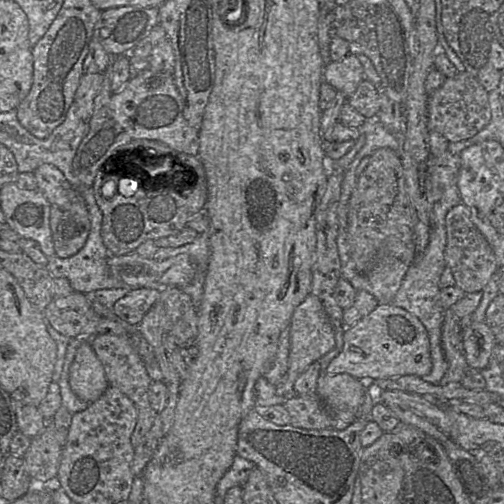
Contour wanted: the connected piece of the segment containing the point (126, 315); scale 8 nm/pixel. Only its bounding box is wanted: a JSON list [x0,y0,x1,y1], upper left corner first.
[113,288,160,325]

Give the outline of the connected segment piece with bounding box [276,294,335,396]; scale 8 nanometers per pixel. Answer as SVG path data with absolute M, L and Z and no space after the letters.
M309 294L295 309L289 328L290 352L288 370L284 381L276 386L276 394L279 396L287 395L293 391L293 385L300 374L335 347L334 328L331 320L325 312L320 300L312 294Z

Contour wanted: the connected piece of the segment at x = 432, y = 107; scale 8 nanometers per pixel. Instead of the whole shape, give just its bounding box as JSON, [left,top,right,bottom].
[427,71,490,143]

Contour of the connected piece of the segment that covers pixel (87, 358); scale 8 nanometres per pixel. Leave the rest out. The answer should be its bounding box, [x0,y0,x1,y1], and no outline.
[69,339,109,404]

